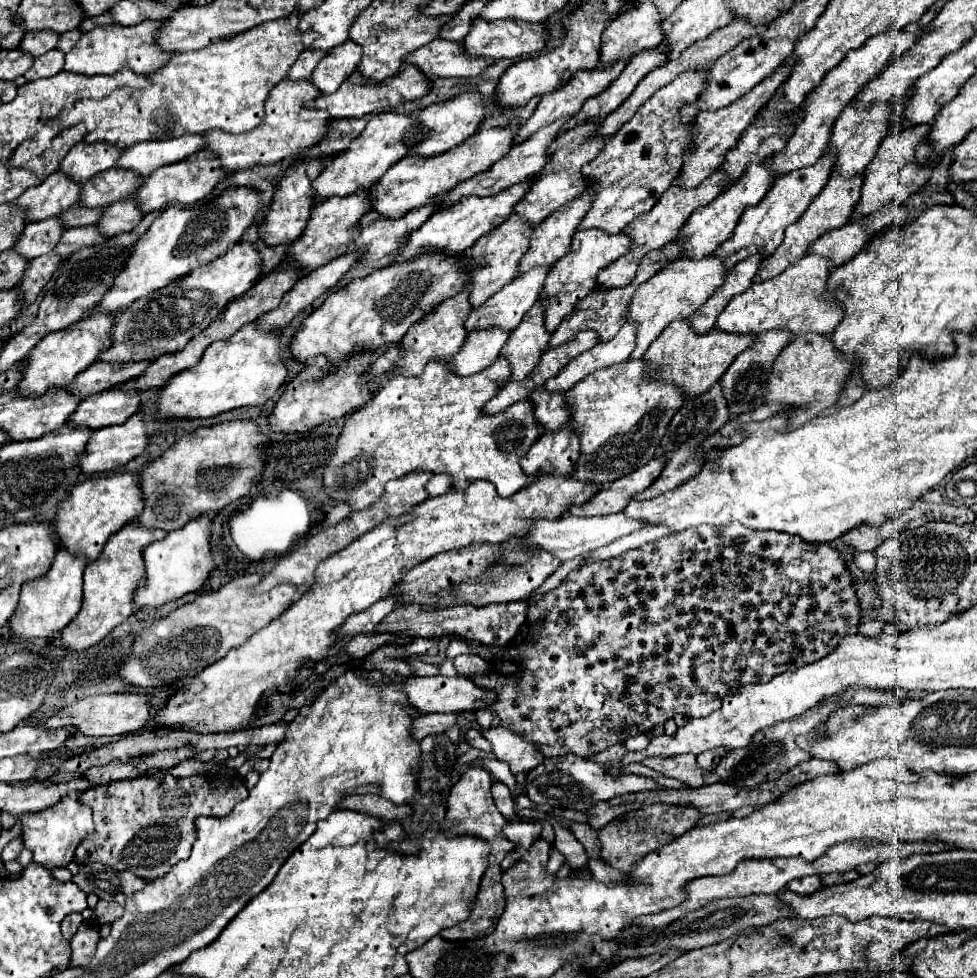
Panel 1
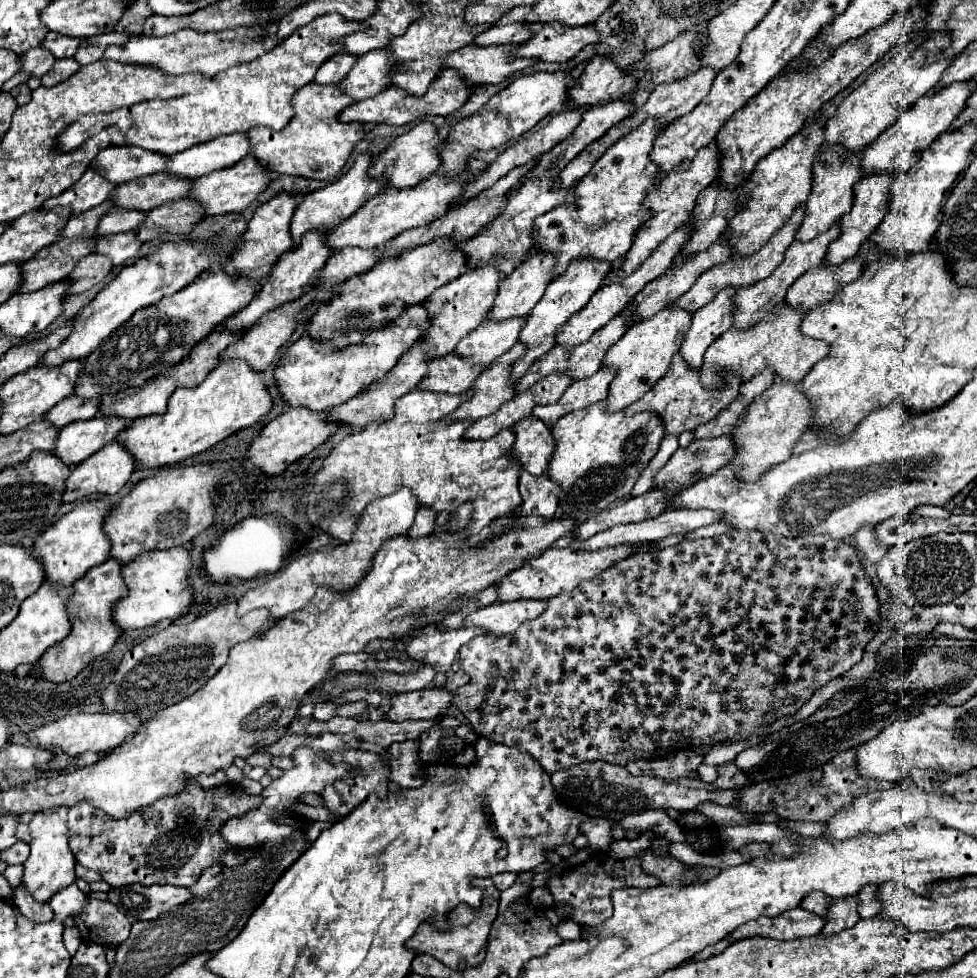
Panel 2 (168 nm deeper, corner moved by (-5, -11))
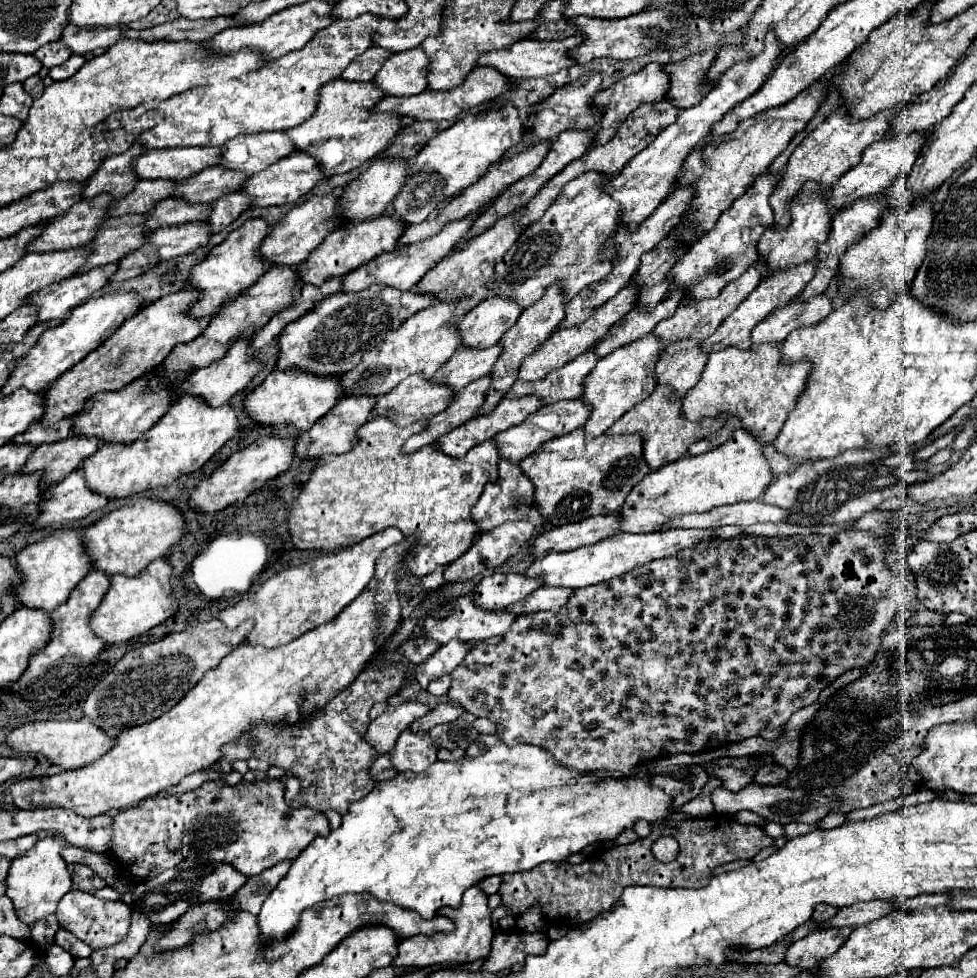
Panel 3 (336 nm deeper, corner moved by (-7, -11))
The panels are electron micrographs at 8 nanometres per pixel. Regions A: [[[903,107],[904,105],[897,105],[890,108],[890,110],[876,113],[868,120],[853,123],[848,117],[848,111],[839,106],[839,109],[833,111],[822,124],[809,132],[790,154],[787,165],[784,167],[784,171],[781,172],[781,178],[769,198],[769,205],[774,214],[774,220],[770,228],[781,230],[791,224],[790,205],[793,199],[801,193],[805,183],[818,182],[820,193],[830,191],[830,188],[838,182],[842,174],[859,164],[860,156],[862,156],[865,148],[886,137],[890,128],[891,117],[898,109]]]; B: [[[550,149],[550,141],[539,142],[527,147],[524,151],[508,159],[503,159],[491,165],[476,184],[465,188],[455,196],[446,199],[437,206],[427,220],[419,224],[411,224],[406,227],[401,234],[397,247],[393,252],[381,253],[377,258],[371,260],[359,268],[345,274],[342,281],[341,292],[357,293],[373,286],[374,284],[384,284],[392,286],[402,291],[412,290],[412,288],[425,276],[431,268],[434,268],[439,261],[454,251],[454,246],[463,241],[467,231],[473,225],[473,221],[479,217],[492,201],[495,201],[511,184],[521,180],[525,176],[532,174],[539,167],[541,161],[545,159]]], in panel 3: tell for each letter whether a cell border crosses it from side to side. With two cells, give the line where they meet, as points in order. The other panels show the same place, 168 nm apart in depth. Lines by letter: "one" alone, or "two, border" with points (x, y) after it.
A: one
B: two, border (478, 213), (451, 221), (434, 235), (421, 241), (398, 247)

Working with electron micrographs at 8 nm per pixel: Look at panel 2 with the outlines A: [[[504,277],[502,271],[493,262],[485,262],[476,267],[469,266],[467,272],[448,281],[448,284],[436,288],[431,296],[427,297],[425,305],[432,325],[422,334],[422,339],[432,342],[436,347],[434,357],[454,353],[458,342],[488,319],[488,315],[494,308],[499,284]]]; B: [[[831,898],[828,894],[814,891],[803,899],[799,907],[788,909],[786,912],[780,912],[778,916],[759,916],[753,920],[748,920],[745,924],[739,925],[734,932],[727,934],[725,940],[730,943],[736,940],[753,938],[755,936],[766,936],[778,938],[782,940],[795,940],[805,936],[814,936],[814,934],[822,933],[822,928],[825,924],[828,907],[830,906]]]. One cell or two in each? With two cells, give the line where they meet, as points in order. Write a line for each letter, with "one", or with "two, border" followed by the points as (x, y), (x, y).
A: one
B: two, border (799, 907), (812, 912), (825, 917)

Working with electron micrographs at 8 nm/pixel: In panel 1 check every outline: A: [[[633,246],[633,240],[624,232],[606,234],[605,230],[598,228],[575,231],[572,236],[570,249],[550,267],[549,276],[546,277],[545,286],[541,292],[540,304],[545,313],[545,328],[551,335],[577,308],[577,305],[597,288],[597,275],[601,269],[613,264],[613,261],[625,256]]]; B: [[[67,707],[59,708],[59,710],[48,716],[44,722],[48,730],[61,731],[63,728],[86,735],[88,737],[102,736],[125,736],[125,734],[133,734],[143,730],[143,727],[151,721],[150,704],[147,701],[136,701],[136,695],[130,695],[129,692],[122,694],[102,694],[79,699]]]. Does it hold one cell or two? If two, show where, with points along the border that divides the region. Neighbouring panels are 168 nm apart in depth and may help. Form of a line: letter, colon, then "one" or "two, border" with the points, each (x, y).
A: one
B: one

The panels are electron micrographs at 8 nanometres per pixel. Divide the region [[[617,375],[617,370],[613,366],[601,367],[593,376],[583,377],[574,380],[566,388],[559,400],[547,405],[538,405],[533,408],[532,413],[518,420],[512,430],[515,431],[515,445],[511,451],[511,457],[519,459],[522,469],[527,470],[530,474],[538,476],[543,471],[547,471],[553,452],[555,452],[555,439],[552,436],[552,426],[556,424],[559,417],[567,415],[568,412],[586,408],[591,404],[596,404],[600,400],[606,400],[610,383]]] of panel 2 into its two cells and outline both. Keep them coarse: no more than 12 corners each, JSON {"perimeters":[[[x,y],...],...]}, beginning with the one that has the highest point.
{"perimeters":[[[617,370],[574,380],[559,400],[533,408],[552,427],[559,417],[606,400]],[[530,413],[512,430],[511,457],[534,476],[556,447],[552,427]]]}

